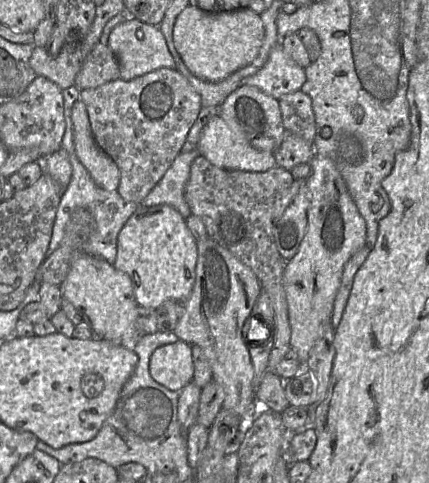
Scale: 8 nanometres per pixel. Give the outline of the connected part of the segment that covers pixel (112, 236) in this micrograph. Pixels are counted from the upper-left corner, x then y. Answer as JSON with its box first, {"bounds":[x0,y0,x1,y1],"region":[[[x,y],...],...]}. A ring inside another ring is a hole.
{"bounds":[46,85,140,265],"region":[[[75,85],[62,90],[64,102],[64,118],[66,123],[65,132],[62,139],[62,149],[64,149],[68,154],[72,166],[72,176],[66,190],[61,196],[61,200],[58,205],[52,228],[52,236],[48,250],[46,252],[46,258],[49,257],[58,248],[61,241],[63,240],[63,237],[65,235],[65,228],[68,221],[70,220],[72,212],[76,208],[85,208],[91,212],[95,221],[95,226],[91,235],[80,244],[77,251],[83,251],[85,253],[98,256],[113,265],[117,254],[118,235],[127,220],[136,211],[140,204],[125,201],[120,196],[117,190],[107,191],[98,186],[92,179],[86,168],[79,161],[74,145],[71,111],[74,103],[79,99],[80,92],[81,90]]]}

